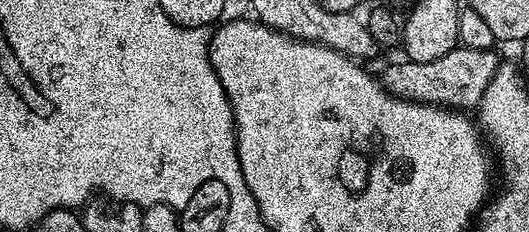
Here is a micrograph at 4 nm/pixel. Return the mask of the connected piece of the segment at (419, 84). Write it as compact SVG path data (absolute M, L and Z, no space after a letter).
M456 47L444 58L432 62L412 62L399 59L399 64L390 64L380 73L383 88L392 96L414 100L417 104L436 104L451 110L474 110L481 105L484 90L496 74L500 57L494 50L468 50Z

